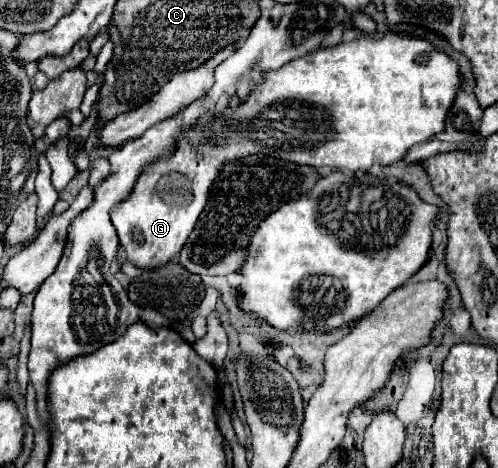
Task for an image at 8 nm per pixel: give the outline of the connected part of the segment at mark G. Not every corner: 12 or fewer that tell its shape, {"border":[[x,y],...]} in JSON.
{"border":[[360,36],[268,70],[110,214],[170,262],[226,162],[366,172],[444,130],[458,64]]}

